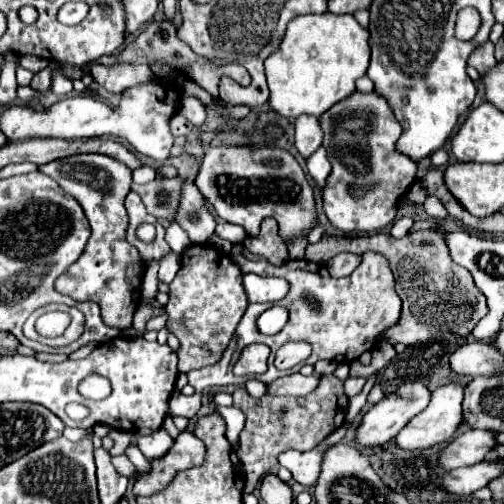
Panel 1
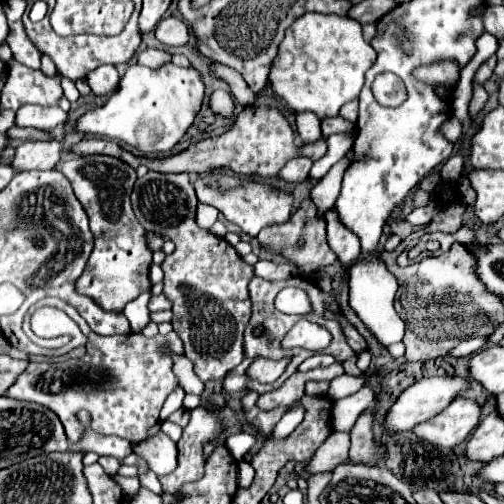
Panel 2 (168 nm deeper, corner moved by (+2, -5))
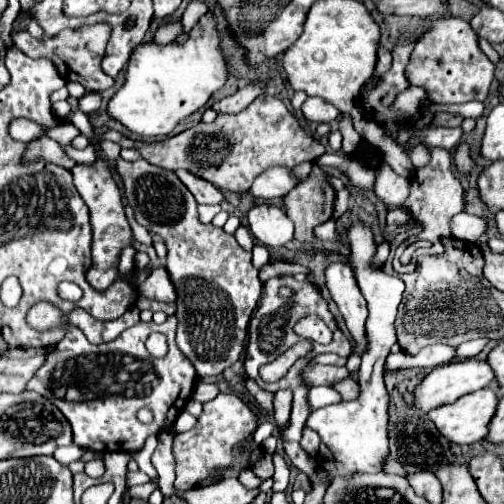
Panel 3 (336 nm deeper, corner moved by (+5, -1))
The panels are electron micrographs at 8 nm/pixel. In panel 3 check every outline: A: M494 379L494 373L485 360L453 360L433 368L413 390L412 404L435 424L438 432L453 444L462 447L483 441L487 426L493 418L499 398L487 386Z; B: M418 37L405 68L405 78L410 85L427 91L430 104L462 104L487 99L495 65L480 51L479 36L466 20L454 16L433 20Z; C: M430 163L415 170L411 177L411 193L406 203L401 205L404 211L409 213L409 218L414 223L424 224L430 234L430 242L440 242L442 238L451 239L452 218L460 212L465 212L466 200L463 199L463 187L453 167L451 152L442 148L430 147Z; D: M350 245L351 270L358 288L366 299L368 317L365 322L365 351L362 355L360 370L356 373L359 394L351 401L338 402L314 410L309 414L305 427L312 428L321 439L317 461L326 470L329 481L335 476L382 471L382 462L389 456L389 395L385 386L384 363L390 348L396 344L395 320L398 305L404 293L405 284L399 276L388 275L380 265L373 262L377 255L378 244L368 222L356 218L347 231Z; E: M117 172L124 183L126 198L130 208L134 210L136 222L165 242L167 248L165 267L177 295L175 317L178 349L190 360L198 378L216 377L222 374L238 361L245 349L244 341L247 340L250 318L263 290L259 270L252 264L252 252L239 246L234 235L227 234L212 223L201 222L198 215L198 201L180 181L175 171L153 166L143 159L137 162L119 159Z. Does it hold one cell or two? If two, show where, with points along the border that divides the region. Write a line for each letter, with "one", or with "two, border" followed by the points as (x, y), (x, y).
A: two, border (486, 387), (484, 386), (462, 394), (454, 401), (438, 405), (427, 413)
B: one
C: one
D: one
E: one

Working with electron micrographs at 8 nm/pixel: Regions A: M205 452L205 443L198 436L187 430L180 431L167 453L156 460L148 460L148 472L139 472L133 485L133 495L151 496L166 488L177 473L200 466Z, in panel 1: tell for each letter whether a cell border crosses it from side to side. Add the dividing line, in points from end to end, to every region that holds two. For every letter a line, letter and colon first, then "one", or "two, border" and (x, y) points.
A: one

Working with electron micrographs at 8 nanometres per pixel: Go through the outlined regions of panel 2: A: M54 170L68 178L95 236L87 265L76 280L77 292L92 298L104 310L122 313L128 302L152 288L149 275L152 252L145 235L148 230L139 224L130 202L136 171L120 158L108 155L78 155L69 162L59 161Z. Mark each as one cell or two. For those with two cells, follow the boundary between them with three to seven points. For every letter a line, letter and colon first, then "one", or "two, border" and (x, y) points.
A: one

